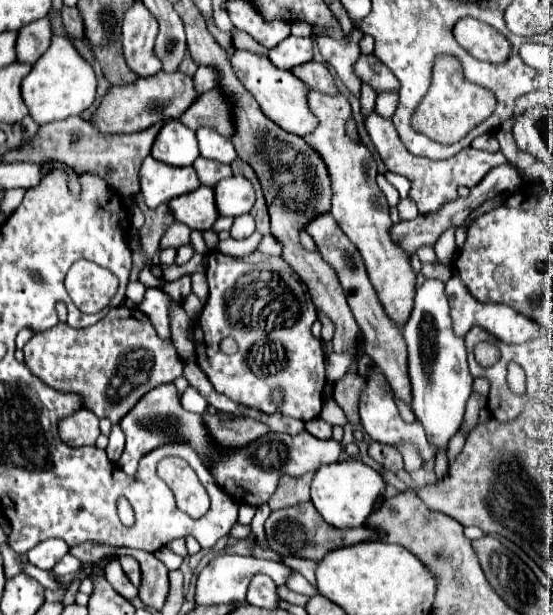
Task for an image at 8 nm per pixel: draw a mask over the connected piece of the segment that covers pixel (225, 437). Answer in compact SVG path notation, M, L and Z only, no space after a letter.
M205 413L203 419L205 419L207 429L211 431L211 437L215 437L217 445L221 445L223 449L251 443L269 431L267 425L263 425L255 419L243 417L243 415L223 421L223 419L219 419L219 415Z

